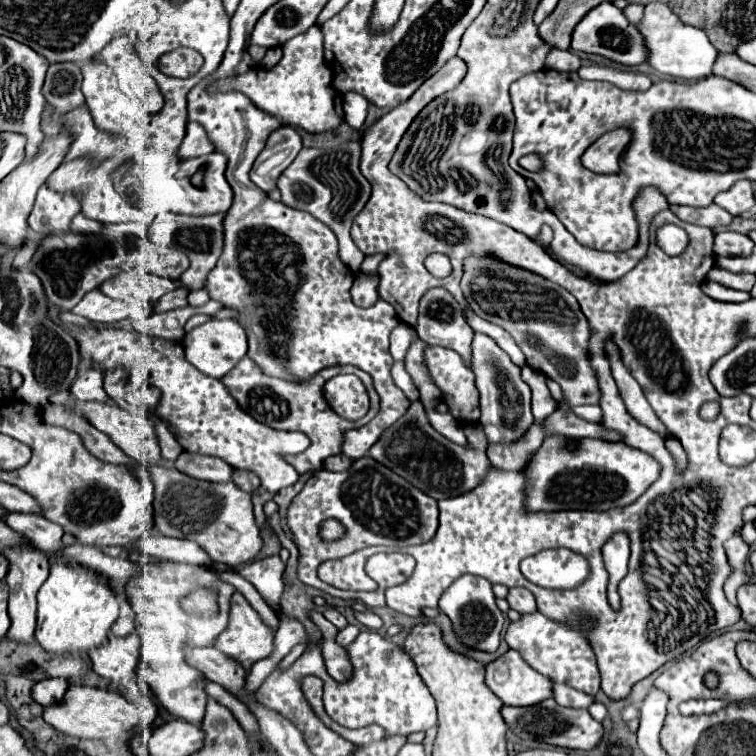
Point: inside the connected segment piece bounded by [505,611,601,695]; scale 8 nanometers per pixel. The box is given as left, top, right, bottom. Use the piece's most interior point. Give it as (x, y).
(561, 653)

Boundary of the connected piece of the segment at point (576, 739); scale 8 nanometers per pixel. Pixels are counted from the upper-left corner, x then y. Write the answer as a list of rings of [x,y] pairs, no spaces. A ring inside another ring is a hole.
[[[545,699],[531,707],[507,707],[503,705],[501,715],[507,723],[507,727],[521,739],[527,741],[541,741],[557,747],[567,749],[593,749],[603,735],[601,723],[597,723],[587,709],[567,709],[557,705],[553,699]]]

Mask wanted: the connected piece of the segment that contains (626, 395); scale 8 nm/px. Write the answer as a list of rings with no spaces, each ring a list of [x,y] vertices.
[[[611,339],[607,341],[607,355],[609,355],[609,361],[611,361],[615,383],[619,387],[619,393],[621,393],[621,397],[623,397],[629,413],[635,415],[639,421],[643,421],[643,425],[651,425],[651,429],[659,429],[659,433],[663,433],[663,425],[659,425],[659,419],[653,413],[651,405],[647,403],[647,399],[645,399],[639,383],[623,367],[621,357],[619,357],[619,349],[617,349],[617,345]]]

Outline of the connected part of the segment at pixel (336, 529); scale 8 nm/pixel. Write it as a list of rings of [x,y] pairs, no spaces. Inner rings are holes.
[[[327,519],[320,525],[320,535],[323,539],[339,539],[343,535],[343,525],[335,519]]]

